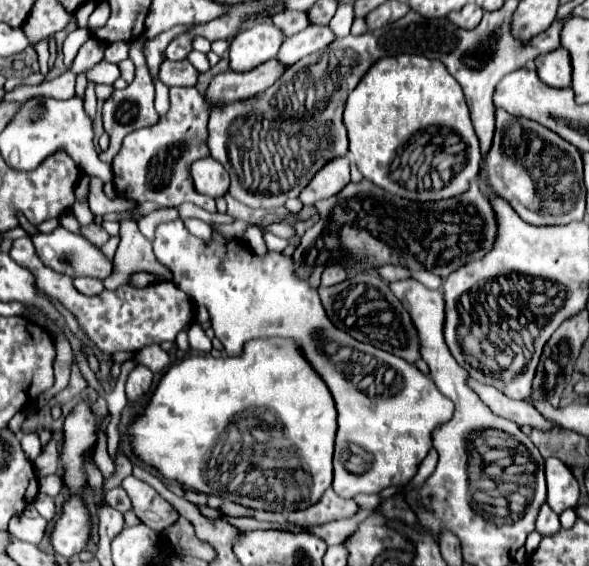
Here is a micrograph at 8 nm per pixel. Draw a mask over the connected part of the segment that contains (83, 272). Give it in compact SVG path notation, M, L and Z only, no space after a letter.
M57 227L49 235L45 235L45 233L33 235L31 241L35 245L37 257L57 273L63 273L69 277L99 277L99 279L105 279L111 273L111 261L95 245L91 245L83 235L69 233L67 229Z

